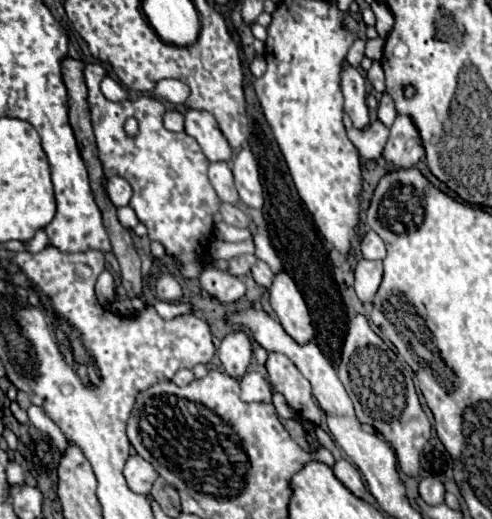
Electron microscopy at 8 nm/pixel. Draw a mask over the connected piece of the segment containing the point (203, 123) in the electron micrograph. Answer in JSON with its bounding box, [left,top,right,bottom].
[186,110,232,162]

